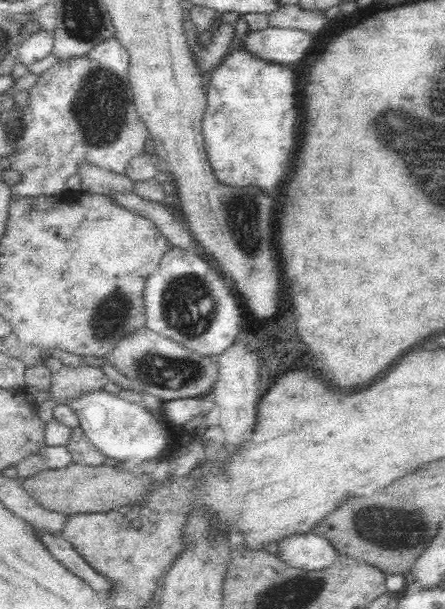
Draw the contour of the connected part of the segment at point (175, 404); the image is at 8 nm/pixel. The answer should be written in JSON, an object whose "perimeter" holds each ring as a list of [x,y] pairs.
{"perimeter":[[[207,395],[204,400],[193,397],[174,398],[162,402],[160,414],[169,425],[184,425],[195,416],[209,414],[215,405],[212,395]]]}

